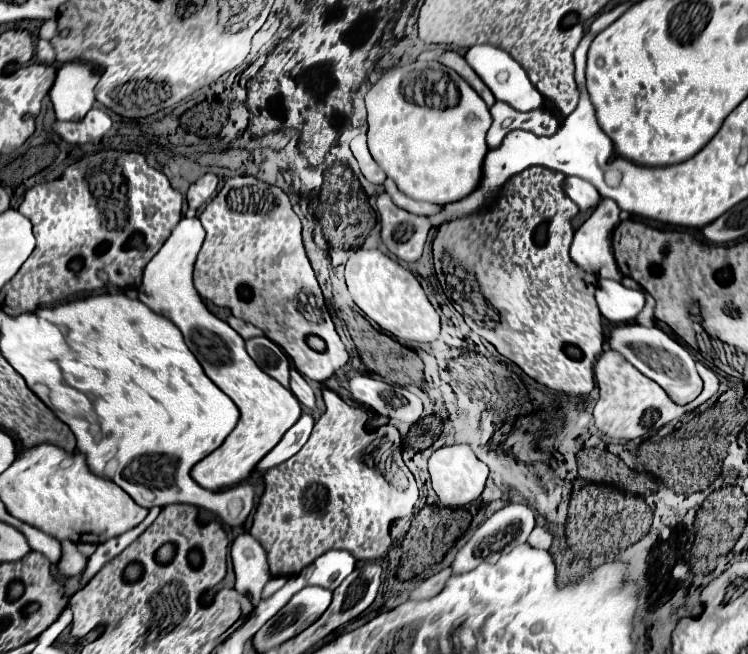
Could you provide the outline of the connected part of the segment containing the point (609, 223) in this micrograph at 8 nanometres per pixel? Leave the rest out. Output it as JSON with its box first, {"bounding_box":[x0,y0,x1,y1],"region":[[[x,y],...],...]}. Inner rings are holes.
{"bounding_box":[571,198,623,280],"region":[[[607,198],[601,200],[601,206],[597,206],[591,218],[575,232],[571,258],[591,274],[621,280],[623,274],[619,272],[611,250],[611,234],[617,224],[619,206],[607,204]]]}

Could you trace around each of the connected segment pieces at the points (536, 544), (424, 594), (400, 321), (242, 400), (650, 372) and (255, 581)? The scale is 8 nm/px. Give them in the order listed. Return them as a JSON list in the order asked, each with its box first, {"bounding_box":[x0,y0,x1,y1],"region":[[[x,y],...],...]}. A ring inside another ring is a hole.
[{"bounding_box":[527,526,553,550],"region":[[[537,526],[531,534],[529,534],[529,540],[527,544],[531,548],[537,548],[537,550],[549,550],[551,544],[553,544],[553,536],[549,532],[547,526]]]},{"bounding_box":[411,568,453,600],"region":[[[445,568],[445,570],[437,572],[437,574],[429,576],[427,580],[423,580],[423,582],[411,592],[411,600],[423,600],[423,598],[431,598],[431,596],[439,594],[439,592],[445,588],[445,584],[447,584],[447,580],[451,578],[451,574],[453,574],[451,568]]]},{"bounding_box":[345,250,439,342],"region":[[[353,250],[345,264],[345,280],[353,302],[381,330],[401,342],[435,342],[439,338],[439,314],[427,300],[417,278],[381,250]]]},{"bounding_box":[139,218,301,490],"region":[[[183,218],[171,232],[163,248],[145,266],[139,286],[139,300],[153,312],[169,318],[183,334],[187,348],[203,366],[205,374],[219,386],[239,408],[241,418],[225,442],[197,462],[191,470],[193,480],[207,488],[219,490],[245,480],[255,464],[283,438],[283,434],[299,420],[301,404],[289,388],[283,388],[275,378],[265,374],[255,360],[245,352],[243,338],[223,320],[213,316],[193,288],[193,264],[205,240],[205,230],[199,218]]]},{"bounding_box":[607,322,703,404],"region":[[[637,322],[621,324],[611,330],[607,344],[611,350],[625,356],[625,360],[629,364],[633,364],[643,376],[657,382],[675,404],[689,404],[691,400],[695,400],[701,394],[703,382],[695,370],[695,360],[677,340],[673,340],[661,328],[657,328],[657,326],[647,328]]]},{"bounding_box":[231,534,271,602],"region":[[[239,534],[231,544],[235,590],[249,600],[261,602],[261,590],[271,580],[267,554],[251,534]]]}]

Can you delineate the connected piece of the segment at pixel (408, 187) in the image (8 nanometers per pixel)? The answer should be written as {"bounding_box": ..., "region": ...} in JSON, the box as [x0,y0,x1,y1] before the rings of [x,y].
{"bounding_box":[365,62,491,204],"region":[[[439,62],[389,68],[365,94],[365,106],[369,152],[401,192],[423,194],[413,196],[415,200],[449,204],[479,186],[491,114],[483,98],[455,70]]]}

